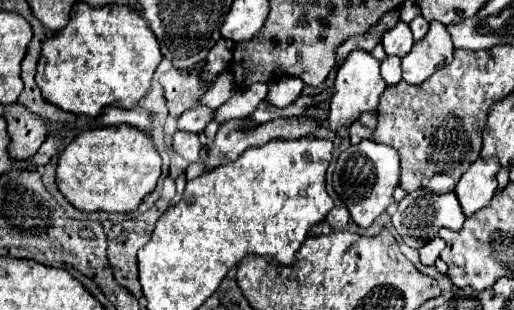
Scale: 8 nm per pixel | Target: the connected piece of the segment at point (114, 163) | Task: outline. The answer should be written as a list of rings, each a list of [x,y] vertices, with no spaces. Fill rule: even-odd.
[[[122,123],[78,133],[58,155],[56,185],[78,211],[132,213],[142,199],[154,191],[160,173],[162,157],[158,155],[152,137]]]

